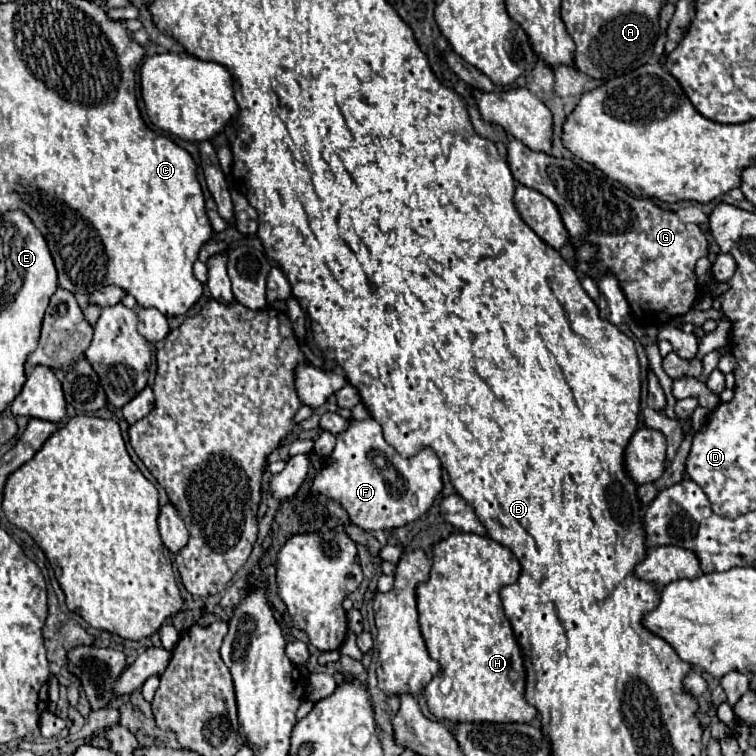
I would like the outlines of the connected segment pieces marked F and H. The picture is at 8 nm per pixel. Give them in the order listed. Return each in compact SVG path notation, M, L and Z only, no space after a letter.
M372 417L364 421L352 419L344 433L336 435L332 465L324 467L312 481L312 491L332 497L350 515L356 527L396 529L420 519L442 491L442 465L428 447L412 457L402 457L382 437L382 427Z
M458 533L436 543L432 557L432 571L428 583L418 585L418 615L422 637L428 653L440 663L440 675L436 675L426 687L424 697L430 713L438 721L480 721L480 723L530 723L536 717L536 709L524 699L526 691L526 667L524 653L516 641L512 625L502 611L500 589L512 585L520 577L520 563L512 551L488 535Z

